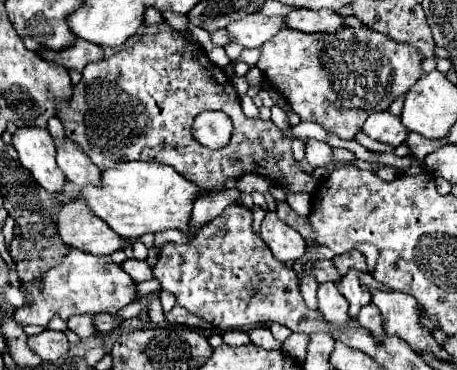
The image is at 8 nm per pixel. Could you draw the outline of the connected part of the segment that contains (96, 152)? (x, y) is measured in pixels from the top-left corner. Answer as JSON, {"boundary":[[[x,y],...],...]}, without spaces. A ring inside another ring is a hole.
{"boundary":[[[167,23],[159,27],[147,27],[143,37],[133,47],[121,49],[115,55],[105,57],[97,63],[89,63],[83,69],[83,81],[73,87],[71,99],[61,101],[57,105],[57,117],[65,125],[65,135],[71,141],[75,141],[101,171],[113,167],[119,161],[159,161],[171,165],[179,175],[199,185],[201,189],[213,189],[213,187],[223,189],[227,177],[241,177],[245,173],[261,173],[265,177],[287,175],[287,179],[291,179],[293,191],[313,193],[317,187],[317,179],[303,173],[295,163],[295,159],[291,157],[291,139],[285,137],[273,125],[273,121],[245,117],[239,105],[239,95],[231,79],[225,75],[225,71],[215,63],[211,65],[201,47],[191,45],[187,39],[183,39],[181,33],[171,29]],[[201,111],[223,111],[231,117],[233,135],[229,145],[211,151],[193,139],[191,135],[193,117],[199,115]]]}

